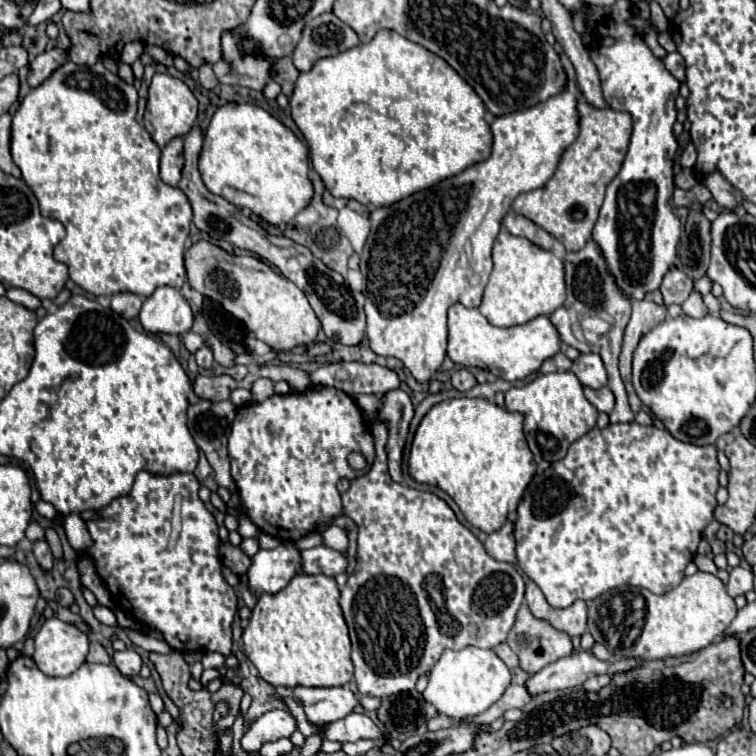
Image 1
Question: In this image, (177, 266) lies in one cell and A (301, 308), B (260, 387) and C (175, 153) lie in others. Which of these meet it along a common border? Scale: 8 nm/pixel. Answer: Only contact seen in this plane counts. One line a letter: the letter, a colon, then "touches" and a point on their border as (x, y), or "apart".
A: touches (184, 263)
B: apart
C: touches (159, 173)

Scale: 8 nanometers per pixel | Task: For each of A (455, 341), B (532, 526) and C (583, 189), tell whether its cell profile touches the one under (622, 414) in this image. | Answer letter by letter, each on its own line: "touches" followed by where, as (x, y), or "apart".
A: touches (556, 331)
B: touches (621, 422)
C: touches (578, 249)

